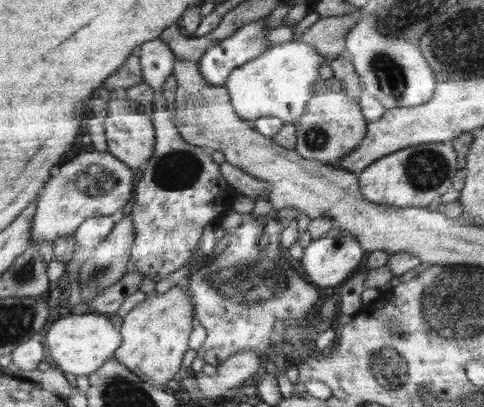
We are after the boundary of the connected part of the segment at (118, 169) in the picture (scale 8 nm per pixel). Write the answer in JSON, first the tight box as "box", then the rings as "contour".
{"box":[31,151,135,248],"contour":[[[108,151],[84,152],[66,162],[60,166],[58,176],[54,176],[38,196],[38,208],[31,226],[31,244],[38,248],[40,240],[54,242],[57,238],[73,235],[90,217],[118,216],[133,196],[134,176],[135,170]]]}

